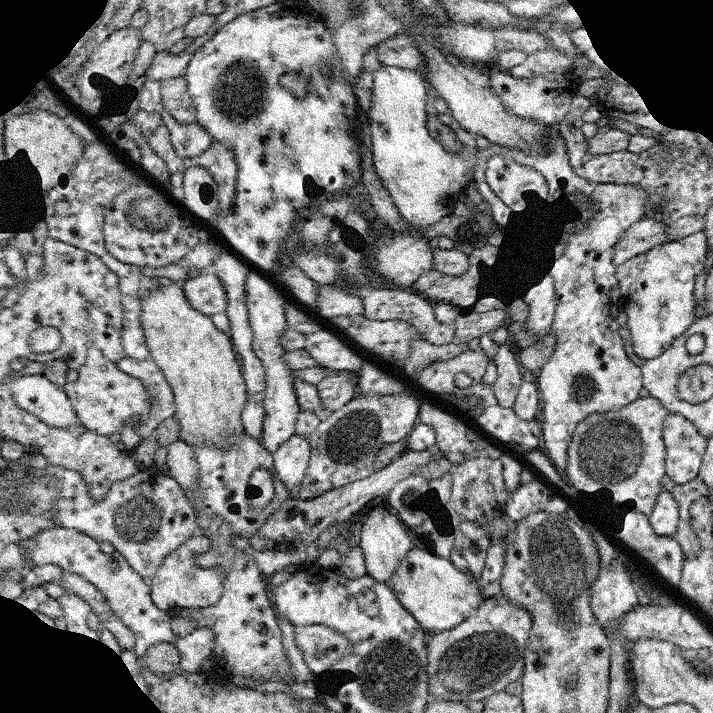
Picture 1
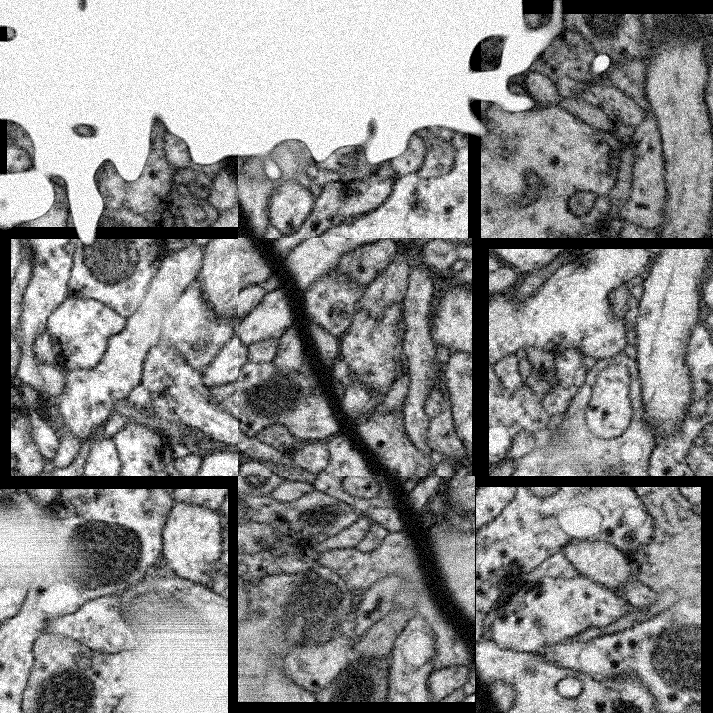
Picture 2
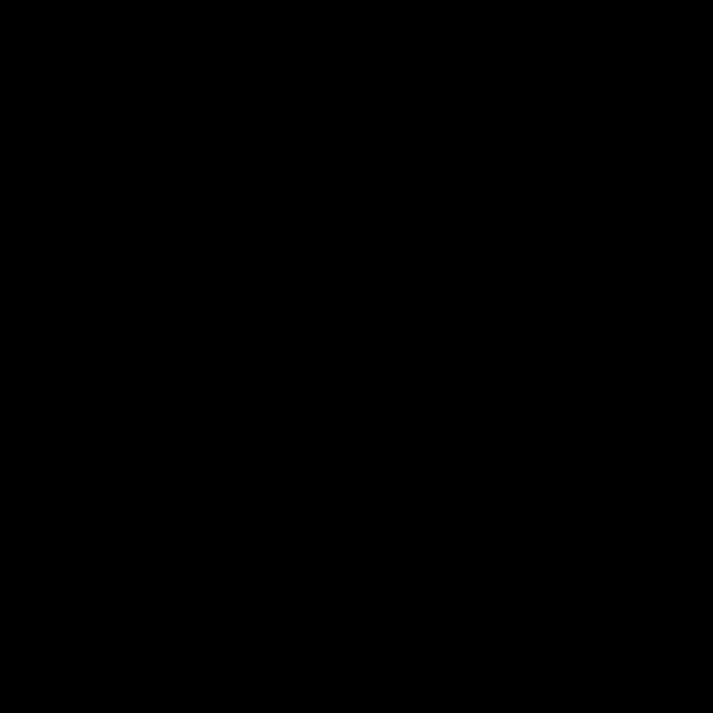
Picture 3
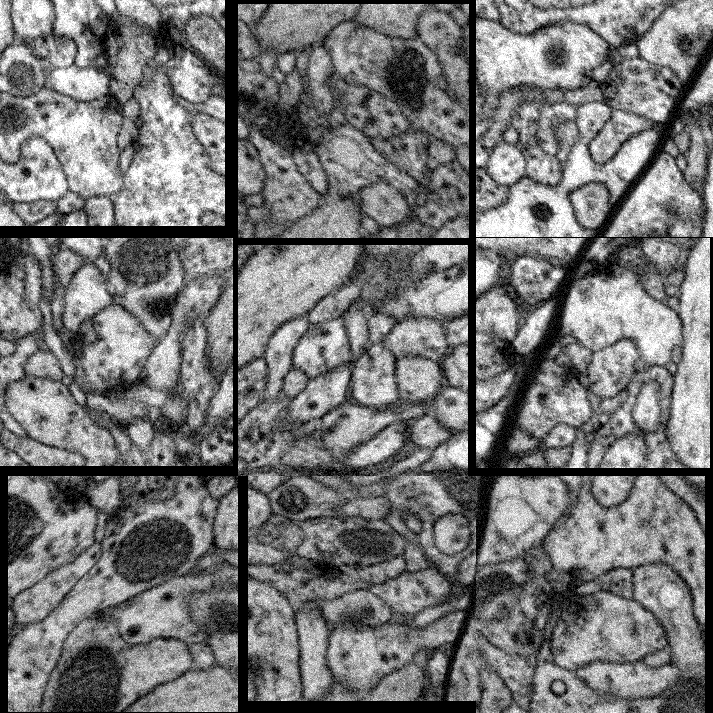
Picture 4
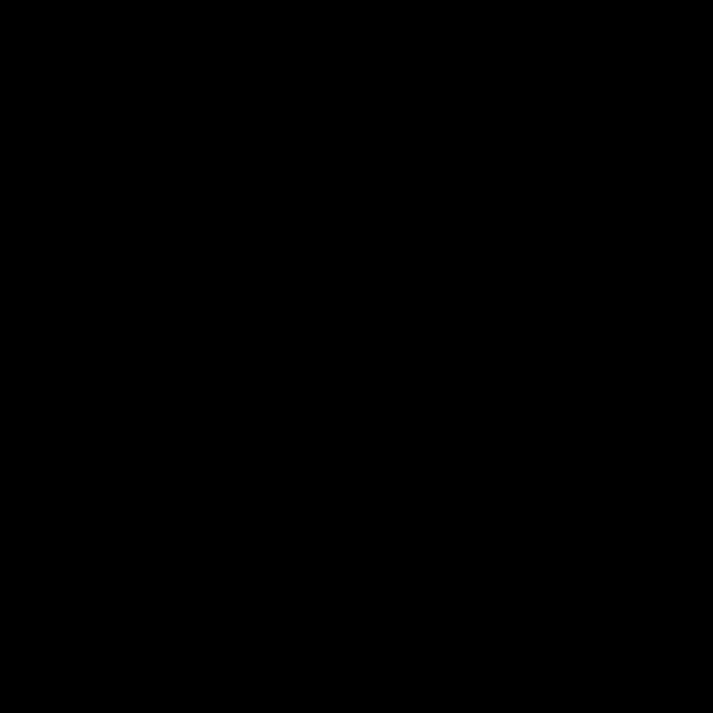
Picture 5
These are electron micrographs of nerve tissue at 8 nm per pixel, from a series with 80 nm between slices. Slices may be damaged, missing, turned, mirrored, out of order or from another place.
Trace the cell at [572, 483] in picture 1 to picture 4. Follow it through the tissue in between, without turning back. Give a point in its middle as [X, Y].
[461, 671]

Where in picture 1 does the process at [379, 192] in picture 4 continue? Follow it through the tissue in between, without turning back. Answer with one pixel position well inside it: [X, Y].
[207, 294]

